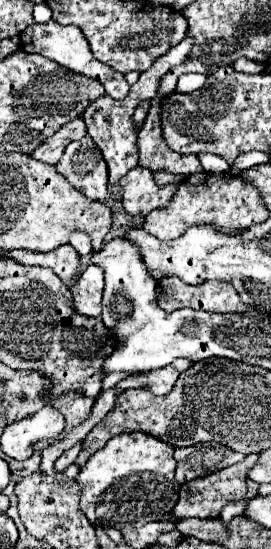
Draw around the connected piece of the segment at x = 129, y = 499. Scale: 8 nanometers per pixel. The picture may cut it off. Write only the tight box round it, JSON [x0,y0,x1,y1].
[76,432,180,528]

